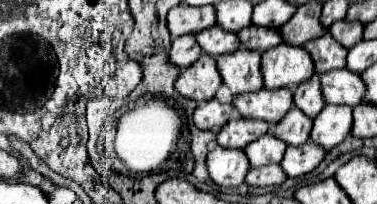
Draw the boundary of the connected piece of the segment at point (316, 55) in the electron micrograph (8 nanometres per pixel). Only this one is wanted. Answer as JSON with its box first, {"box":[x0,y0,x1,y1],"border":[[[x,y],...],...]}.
{"box":[304,31,348,73],"border":[[[328,31],[320,37],[316,37],[314,41],[304,43],[306,51],[312,55],[314,61],[314,69],[318,73],[328,73],[332,69],[340,69],[346,67],[346,55],[348,49],[344,45],[340,45]]]}

